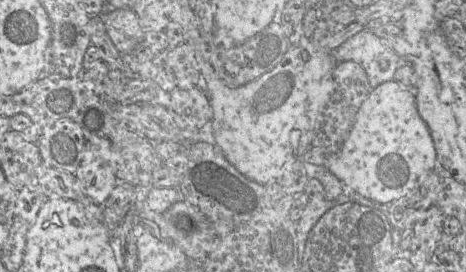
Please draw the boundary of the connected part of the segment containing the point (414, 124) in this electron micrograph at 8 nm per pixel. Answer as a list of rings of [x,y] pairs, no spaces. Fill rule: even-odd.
[[[390,80],[371,89],[337,152],[311,147],[302,161],[325,167],[349,191],[378,204],[389,204],[404,197],[419,176],[436,170],[437,155],[431,133],[418,112],[414,92]]]

